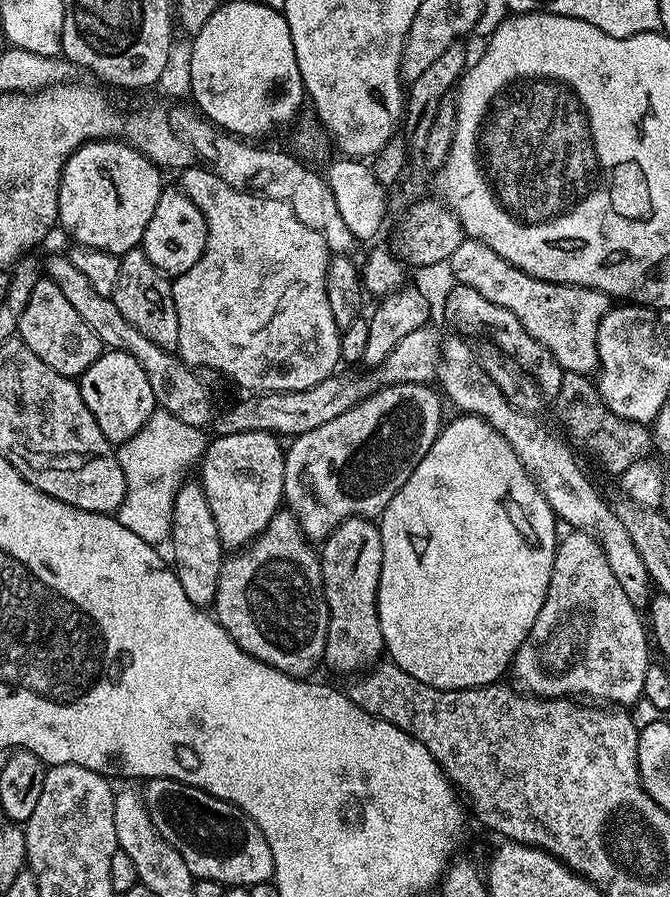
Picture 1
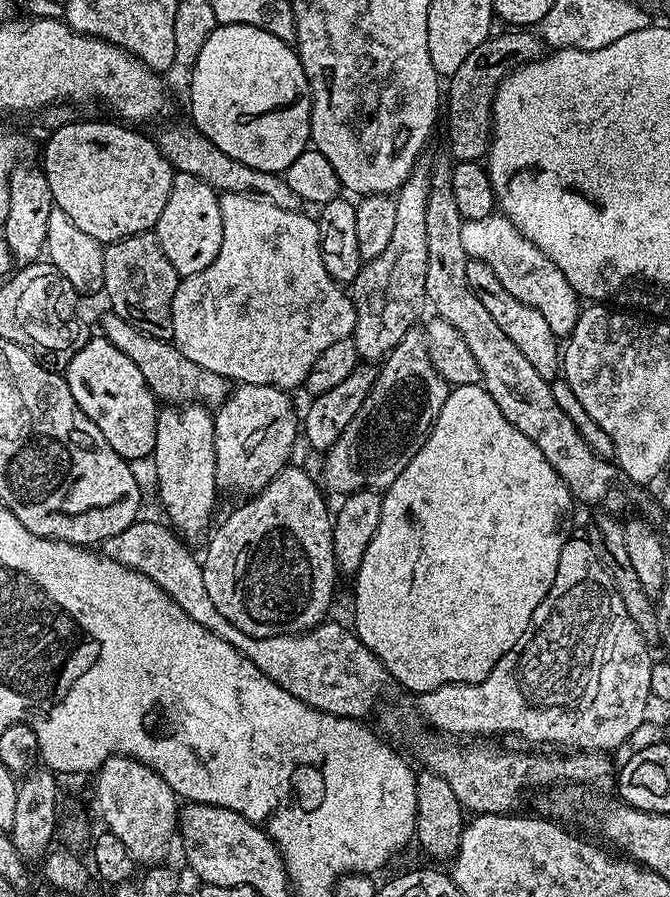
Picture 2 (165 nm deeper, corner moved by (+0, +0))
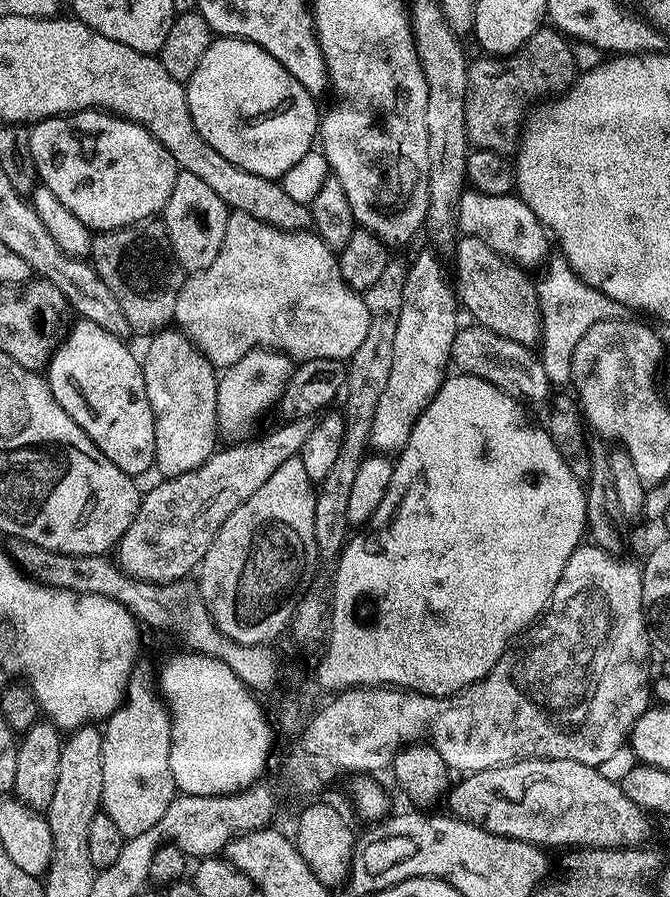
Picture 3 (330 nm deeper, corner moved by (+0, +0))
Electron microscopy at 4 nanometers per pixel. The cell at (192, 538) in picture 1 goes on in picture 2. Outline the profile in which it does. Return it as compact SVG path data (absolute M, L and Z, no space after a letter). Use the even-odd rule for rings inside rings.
M195 402L179 406L164 406L156 414L156 441L150 457L156 463L156 488L160 491L160 504L164 507L167 523L185 541L205 539L209 531L208 519L216 506L216 459L214 458L214 416L205 405Z

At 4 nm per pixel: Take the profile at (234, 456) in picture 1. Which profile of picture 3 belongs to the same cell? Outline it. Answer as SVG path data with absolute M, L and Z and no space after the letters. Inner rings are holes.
M255 348L238 362L234 362L219 373L216 382L216 419L219 427L240 428L251 422L266 408L277 405L280 395L286 390L286 382L292 377L294 361L291 356L281 350Z

